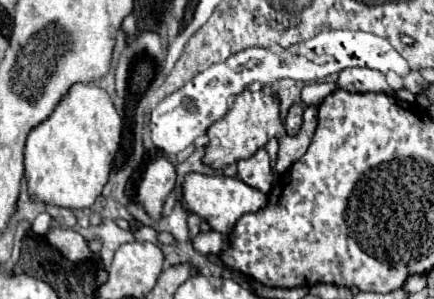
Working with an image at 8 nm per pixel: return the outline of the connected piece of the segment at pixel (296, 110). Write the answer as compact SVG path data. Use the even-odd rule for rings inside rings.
M292 105L290 107L290 111L286 115L286 123L284 123L288 135L298 135L298 131L302 127L302 113L304 113L302 105Z

